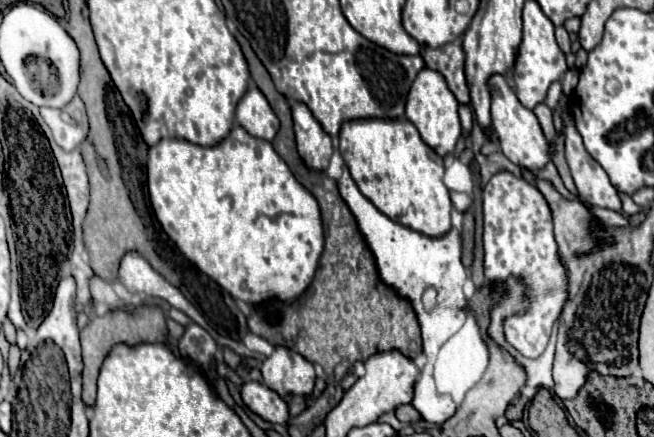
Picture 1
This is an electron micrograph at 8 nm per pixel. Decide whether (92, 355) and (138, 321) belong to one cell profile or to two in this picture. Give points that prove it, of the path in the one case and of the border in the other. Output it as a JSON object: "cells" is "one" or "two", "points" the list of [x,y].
{"cells":"one","points":[[113,331]]}

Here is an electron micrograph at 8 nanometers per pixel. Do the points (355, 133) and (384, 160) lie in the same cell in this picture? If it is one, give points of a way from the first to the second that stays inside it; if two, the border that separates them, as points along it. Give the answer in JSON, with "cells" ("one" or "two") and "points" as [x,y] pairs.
{"cells":"one","points":[[373,133]]}

